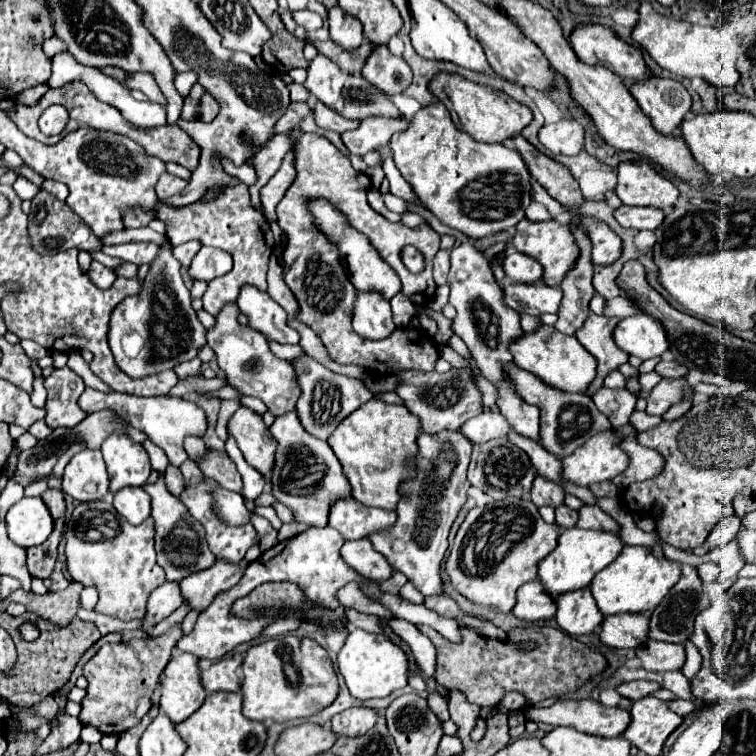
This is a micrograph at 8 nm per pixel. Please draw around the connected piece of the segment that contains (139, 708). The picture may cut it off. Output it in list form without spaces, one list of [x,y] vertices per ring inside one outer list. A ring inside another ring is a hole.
[[[175,624],[161,636],[141,636],[129,642],[103,644],[99,652],[83,666],[87,678],[87,694],[81,702],[79,720],[83,726],[93,726],[101,734],[123,734],[147,714],[151,706],[151,694],[159,684],[159,676],[171,658],[175,642],[183,636],[181,624]]]

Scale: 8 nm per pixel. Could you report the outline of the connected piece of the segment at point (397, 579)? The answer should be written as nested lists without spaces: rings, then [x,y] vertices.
[[[393,572],[393,576],[387,580],[387,582],[379,582],[381,590],[385,592],[391,592],[391,594],[399,594],[399,588],[407,582],[407,576],[399,574],[399,572]]]

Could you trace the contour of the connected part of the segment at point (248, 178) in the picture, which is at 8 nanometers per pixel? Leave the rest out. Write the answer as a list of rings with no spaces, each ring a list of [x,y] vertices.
[[[221,160],[221,162],[223,162],[223,168],[225,168],[229,174],[237,176],[237,178],[239,178],[241,182],[245,182],[247,186],[253,186],[253,182],[257,182],[257,174],[255,174],[253,168],[249,168],[249,166],[237,168],[237,166],[231,166],[231,162],[227,162],[227,160]]]

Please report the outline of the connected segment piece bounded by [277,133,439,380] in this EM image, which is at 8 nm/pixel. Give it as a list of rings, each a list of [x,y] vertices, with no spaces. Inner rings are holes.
[[[305,133],[297,139],[295,146],[295,170],[297,176],[283,200],[277,204],[277,222],[287,236],[287,246],[283,250],[283,280],[295,294],[299,302],[299,320],[315,330],[315,334],[325,344],[329,358],[339,364],[357,364],[367,368],[367,374],[373,380],[393,376],[399,370],[421,370],[431,372],[439,352],[435,346],[429,346],[429,338],[424,337],[420,329],[407,327],[396,328],[385,340],[363,340],[351,328],[353,304],[357,300],[357,290],[349,282],[349,276],[341,264],[339,248],[327,240],[327,236],[315,226],[309,202],[317,198],[329,200],[339,212],[345,214],[349,224],[363,232],[379,256],[389,262],[389,266],[401,278],[401,292],[411,298],[415,306],[427,306],[435,296],[435,282],[431,274],[431,260],[439,250],[439,234],[431,228],[429,222],[409,228],[403,222],[389,222],[377,214],[367,200],[367,193],[372,183],[366,173],[355,172],[351,160],[339,152],[339,148],[325,136]],[[405,244],[419,244],[419,250],[425,258],[425,270],[413,274],[401,262],[401,248]]]

